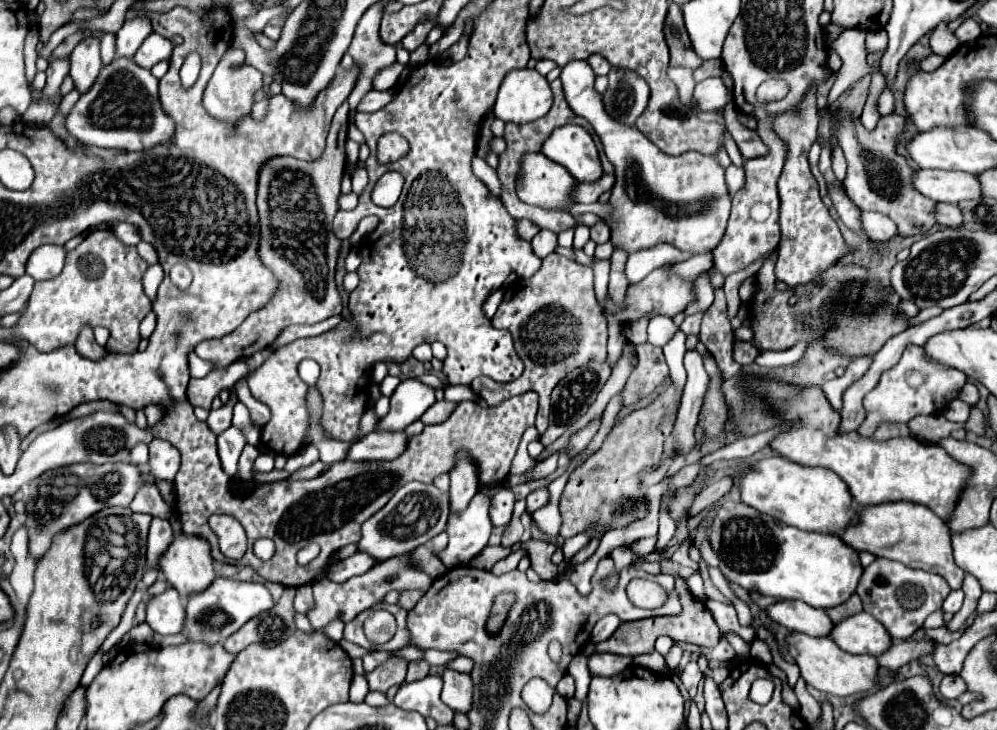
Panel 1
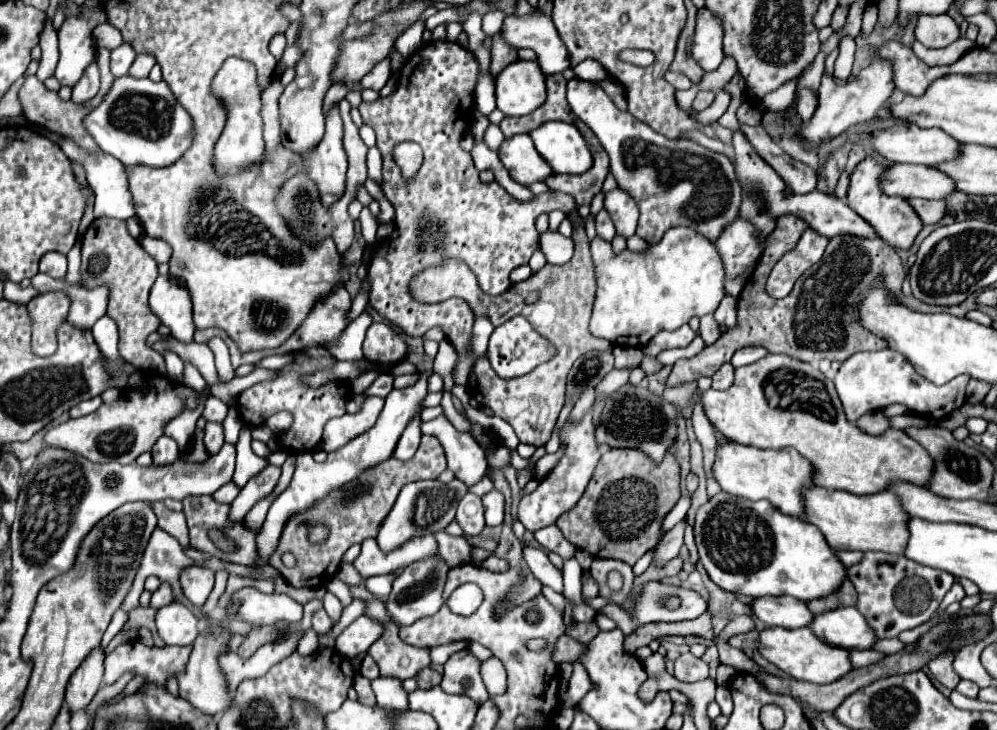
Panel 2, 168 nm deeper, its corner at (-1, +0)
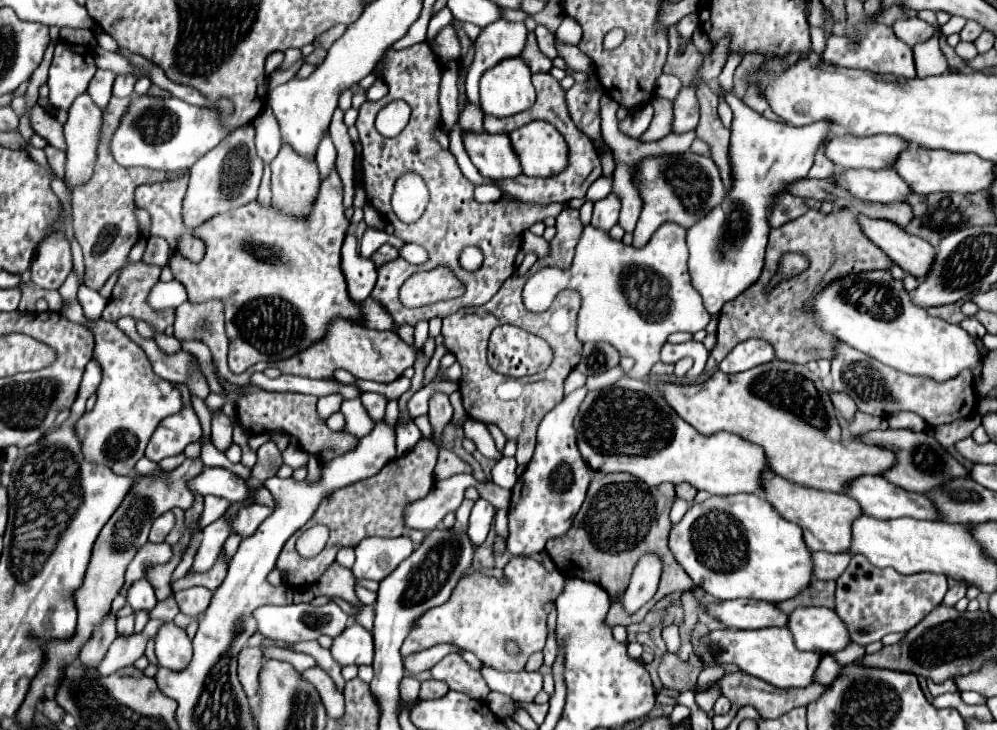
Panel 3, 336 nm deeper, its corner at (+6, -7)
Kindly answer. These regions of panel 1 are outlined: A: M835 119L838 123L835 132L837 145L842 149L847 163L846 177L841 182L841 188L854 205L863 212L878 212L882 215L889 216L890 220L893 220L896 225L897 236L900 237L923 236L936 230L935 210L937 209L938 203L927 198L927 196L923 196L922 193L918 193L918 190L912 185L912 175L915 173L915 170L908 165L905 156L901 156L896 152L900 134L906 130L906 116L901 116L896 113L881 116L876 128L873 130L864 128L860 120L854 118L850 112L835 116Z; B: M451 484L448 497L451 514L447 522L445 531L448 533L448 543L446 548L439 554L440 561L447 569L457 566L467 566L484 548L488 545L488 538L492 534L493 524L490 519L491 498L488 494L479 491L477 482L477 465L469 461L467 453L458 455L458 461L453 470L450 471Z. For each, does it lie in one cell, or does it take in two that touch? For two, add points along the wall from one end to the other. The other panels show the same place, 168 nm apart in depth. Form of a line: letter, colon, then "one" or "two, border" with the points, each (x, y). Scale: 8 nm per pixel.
A: one
B: two, border (478, 490), (461, 511), (451, 512)

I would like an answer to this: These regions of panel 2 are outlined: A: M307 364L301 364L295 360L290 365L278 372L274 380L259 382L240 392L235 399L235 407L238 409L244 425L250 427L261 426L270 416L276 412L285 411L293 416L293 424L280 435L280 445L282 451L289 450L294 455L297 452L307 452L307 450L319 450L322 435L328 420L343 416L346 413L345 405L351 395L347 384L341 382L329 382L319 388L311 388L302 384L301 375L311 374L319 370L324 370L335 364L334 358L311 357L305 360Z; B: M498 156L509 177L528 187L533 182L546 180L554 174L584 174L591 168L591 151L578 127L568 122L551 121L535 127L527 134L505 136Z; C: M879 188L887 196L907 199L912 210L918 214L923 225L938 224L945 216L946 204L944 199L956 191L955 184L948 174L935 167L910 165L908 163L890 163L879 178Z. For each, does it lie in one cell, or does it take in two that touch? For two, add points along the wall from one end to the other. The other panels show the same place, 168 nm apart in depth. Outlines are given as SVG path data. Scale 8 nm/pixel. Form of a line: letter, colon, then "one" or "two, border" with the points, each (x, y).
A: one
B: two, border (529, 132), (528, 135), (532, 139), (536, 151), (553, 172)
C: two, border (907, 199), (909, 197), (943, 199)

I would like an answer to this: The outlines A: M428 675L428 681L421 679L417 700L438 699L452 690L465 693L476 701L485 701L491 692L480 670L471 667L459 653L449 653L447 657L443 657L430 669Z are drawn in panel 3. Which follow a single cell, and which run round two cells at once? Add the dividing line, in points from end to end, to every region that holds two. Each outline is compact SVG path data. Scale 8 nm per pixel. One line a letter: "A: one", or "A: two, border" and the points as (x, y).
A: two, border (429, 676), (442, 680), (449, 689)

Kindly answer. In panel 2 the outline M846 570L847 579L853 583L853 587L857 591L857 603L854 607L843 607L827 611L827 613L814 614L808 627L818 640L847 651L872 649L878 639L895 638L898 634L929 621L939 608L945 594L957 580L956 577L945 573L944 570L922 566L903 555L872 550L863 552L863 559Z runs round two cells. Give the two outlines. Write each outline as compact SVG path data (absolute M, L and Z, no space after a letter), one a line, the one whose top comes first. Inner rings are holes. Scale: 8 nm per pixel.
M872 550L863 552L863 559L846 570L847 579L857 591L854 608L865 617L878 639L895 638L932 619L945 594L957 580L944 570L922 566L903 555Z
M852 606L814 614L808 627L818 640L847 651L872 649L878 640L865 617Z

